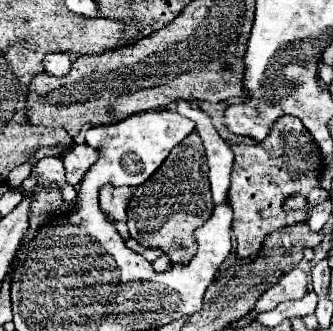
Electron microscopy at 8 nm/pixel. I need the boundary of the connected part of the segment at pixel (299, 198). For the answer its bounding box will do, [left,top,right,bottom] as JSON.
[284,194,308,210]

